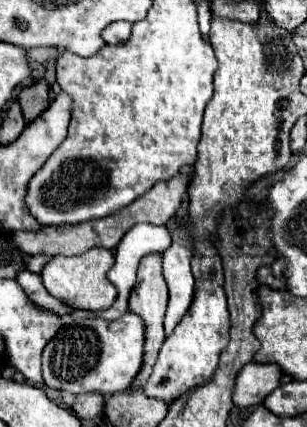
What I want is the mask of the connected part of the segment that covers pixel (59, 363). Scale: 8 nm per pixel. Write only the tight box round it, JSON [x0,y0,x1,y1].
[43,311,145,395]

